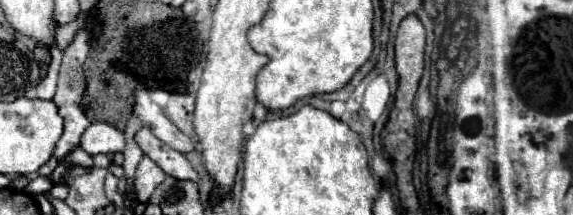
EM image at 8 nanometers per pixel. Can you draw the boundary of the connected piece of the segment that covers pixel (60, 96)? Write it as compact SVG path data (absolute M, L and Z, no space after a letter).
M83 27L77 37L73 39L73 43L63 51L63 63L61 63L61 71L59 71L59 83L57 83L57 93L53 97L53 103L57 105L63 121L65 121L65 131L61 135L61 139L55 145L53 157L57 161L61 161L69 151L73 151L79 145L79 139L83 135L83 131L91 125L91 121L85 117L83 113L83 93L87 89L87 81L85 81L85 73L83 73L83 63L87 59L89 53L89 31Z

